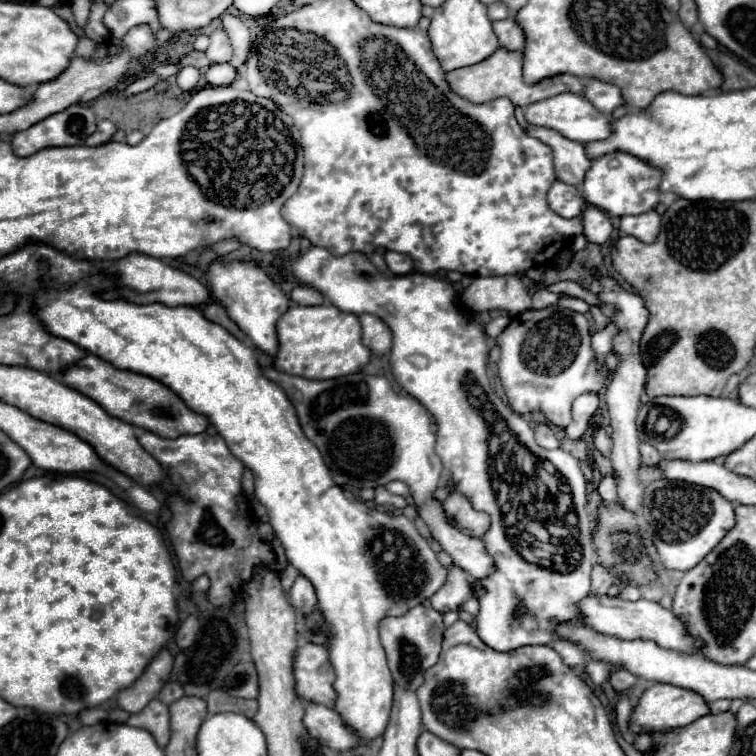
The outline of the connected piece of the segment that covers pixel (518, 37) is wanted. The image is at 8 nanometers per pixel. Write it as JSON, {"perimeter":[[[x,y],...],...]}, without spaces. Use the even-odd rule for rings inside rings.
{"perimeter":[[[513,18],[493,22],[493,30],[499,38],[499,46],[509,50],[509,52],[521,52],[523,50],[523,30],[519,30],[517,22]]]}

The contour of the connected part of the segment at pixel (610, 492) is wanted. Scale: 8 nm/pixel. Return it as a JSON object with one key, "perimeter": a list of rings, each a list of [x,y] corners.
{"perimeter":[[[603,476],[597,492],[599,492],[599,496],[601,496],[603,502],[607,502],[607,504],[615,502],[617,500],[615,498],[615,478],[613,476]]]}

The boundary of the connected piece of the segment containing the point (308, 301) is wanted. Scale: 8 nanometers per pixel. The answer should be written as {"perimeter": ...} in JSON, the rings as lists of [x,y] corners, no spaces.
{"perimeter":[[[297,286],[297,288],[293,288],[291,300],[295,304],[301,304],[301,306],[317,306],[317,304],[325,302],[323,294],[319,294],[315,288],[309,288],[309,286]]]}

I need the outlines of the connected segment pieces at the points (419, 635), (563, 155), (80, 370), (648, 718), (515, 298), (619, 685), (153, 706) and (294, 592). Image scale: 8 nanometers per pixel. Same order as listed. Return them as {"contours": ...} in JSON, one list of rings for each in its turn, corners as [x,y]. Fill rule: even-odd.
{"contours":[[[[423,604],[411,608],[403,616],[387,616],[379,622],[379,638],[385,648],[395,684],[399,684],[405,690],[417,690],[423,684],[425,670],[439,660],[443,630],[443,616],[433,608],[425,608]]],[[[515,108],[515,118],[517,118],[519,126],[529,136],[541,140],[543,144],[547,144],[553,150],[557,180],[567,182],[567,184],[573,184],[573,186],[577,186],[577,184],[583,182],[583,174],[589,170],[591,160],[583,154],[583,144],[581,142],[573,142],[569,138],[563,138],[559,132],[549,130],[549,128],[531,126],[523,118],[523,110],[521,108]]],[[[87,354],[77,364],[65,368],[63,384],[97,402],[109,416],[145,428],[163,438],[177,438],[179,434],[201,434],[209,424],[205,416],[187,408],[187,404],[159,380],[131,370],[119,370],[95,354]]],[[[653,684],[637,700],[637,704],[629,716],[629,730],[633,734],[675,730],[675,728],[683,728],[683,726],[695,722],[697,718],[701,718],[705,714],[709,714],[709,704],[703,702],[703,698],[699,698],[699,694],[679,688],[679,686],[671,686],[671,684]]],[[[519,276],[475,278],[461,298],[475,312],[505,310],[513,318],[531,308],[531,296]]],[[[615,670],[615,672],[611,672],[609,682],[611,682],[613,690],[617,694],[621,694],[621,692],[627,692],[637,682],[637,678],[631,672],[627,672],[627,670]]],[[[151,700],[143,712],[129,716],[127,724],[149,730],[161,748],[169,742],[169,708],[161,700]]],[[[299,574],[289,590],[289,598],[291,598],[291,604],[295,606],[295,610],[299,614],[307,614],[307,610],[311,610],[311,606],[317,604],[317,596],[315,596],[315,588],[313,584],[303,576]]]]}

